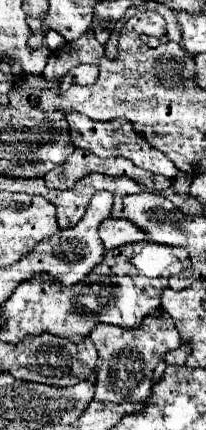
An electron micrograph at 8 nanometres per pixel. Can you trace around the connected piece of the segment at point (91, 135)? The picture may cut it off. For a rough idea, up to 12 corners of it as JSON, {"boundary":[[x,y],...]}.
{"boundary":[[66,114],[72,144],[174,178],[178,168],[128,120]]}

